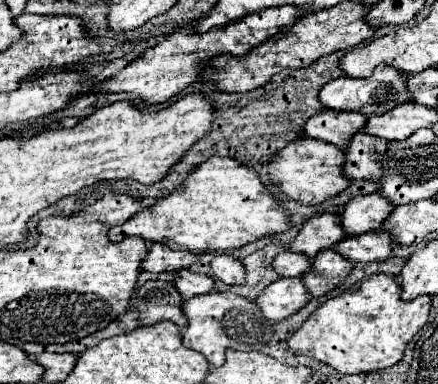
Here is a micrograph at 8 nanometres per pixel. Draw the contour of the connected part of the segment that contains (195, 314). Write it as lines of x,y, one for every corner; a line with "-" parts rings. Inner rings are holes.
230,291
196,295
182,305
182,311
188,319
182,343
188,349
202,353
212,367
220,367
224,363
224,351
228,347
238,351
260,351
274,333
274,325
268,319
262,319
256,303

